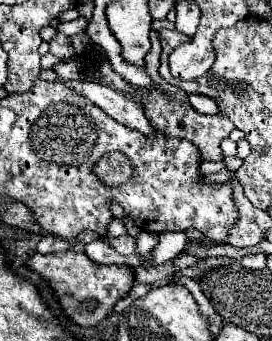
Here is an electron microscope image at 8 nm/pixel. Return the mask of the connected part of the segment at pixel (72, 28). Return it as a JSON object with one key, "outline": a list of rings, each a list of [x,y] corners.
{"outline":[[[80,16],[76,22],[62,22],[58,24],[56,30],[57,32],[60,32],[60,34],[66,34],[66,36],[74,36],[74,34],[78,34],[78,32],[84,32],[86,24],[88,24],[88,20]]]}

